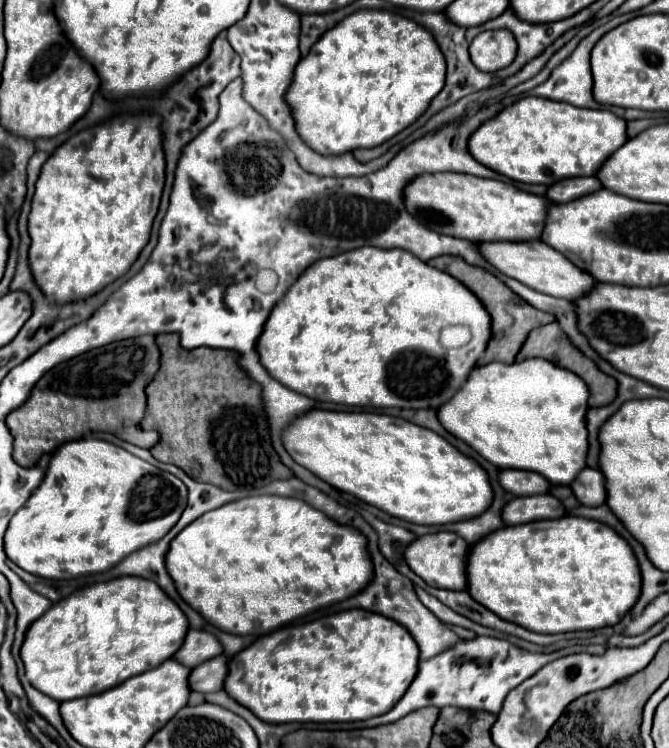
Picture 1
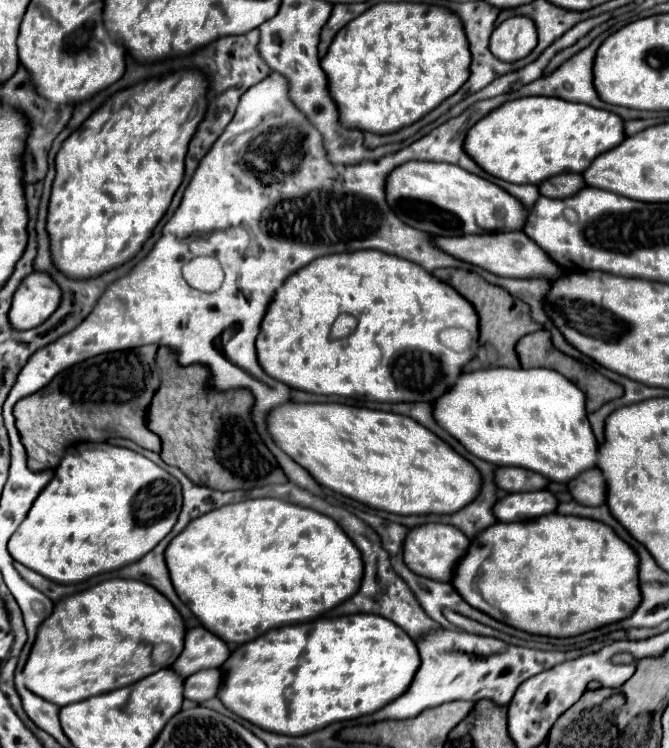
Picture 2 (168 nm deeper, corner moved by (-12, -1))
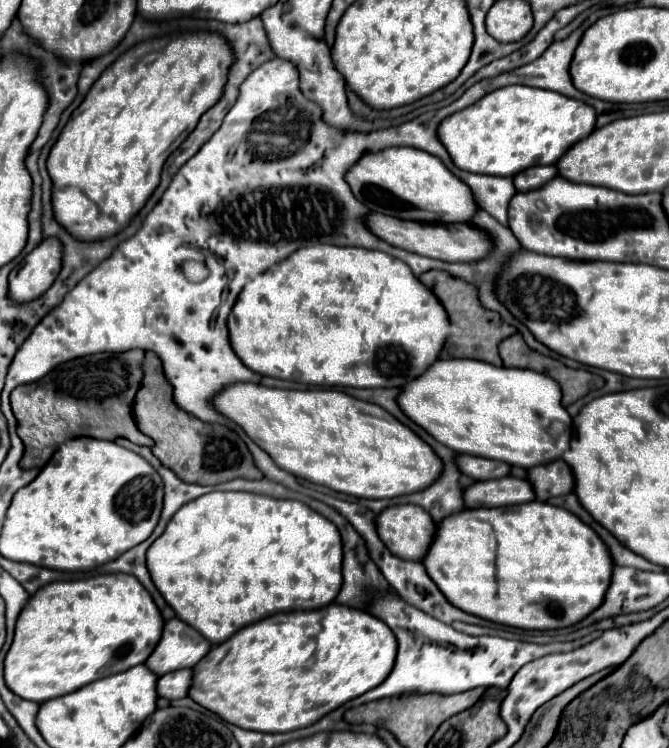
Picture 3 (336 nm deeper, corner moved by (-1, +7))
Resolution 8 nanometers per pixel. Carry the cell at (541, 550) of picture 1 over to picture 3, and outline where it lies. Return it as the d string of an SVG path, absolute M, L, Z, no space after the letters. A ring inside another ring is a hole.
M533 500L507 508L467 508L445 518L423 566L447 600L469 614L523 630L555 630L581 622L603 604L615 564L591 526L565 508Z

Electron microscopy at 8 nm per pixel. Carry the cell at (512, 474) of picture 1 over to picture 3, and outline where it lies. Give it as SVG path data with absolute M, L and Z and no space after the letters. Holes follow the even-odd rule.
M457 456L459 470L473 480L497 480L511 474L511 466L499 460L487 460L477 456Z

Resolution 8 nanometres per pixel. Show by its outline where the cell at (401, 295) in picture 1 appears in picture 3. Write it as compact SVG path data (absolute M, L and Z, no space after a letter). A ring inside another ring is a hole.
M317 244L307 246L297 252L293 252L289 258L279 262L277 266L269 268L255 280L251 280L243 292L239 294L233 316L229 314L229 338L235 354L241 358L241 362L251 368L253 372L261 376L301 382L301 384L315 384L315 386L353 386L353 388L403 388L409 384L409 380L415 380L433 364L433 360L439 358L439 352L449 336L449 320L445 320L445 308L437 304L437 296L417 278L411 274L411 268L379 250L365 250L365 248L345 248L345 246L333 246L333 244Z

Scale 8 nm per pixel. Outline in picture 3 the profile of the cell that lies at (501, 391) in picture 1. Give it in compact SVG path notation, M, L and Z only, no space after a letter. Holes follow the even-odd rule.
M437 360L429 372L405 384L397 402L415 424L455 452L501 460L529 470L551 464L569 450L573 418L561 406L561 396L561 386L553 378L529 368L499 368L481 360Z

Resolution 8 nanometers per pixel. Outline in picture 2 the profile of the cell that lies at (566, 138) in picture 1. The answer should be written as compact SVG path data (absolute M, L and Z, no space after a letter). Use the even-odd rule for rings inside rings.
M516 98L492 110L468 130L464 152L488 174L512 184L540 184L562 172L582 174L590 162L620 144L622 118L578 102L560 98Z

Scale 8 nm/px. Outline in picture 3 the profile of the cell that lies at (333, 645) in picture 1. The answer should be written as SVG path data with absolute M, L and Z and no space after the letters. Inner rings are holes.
M329 604L319 610L281 612L241 628L223 644L211 648L197 664L189 696L235 726L261 732L291 732L315 724L337 706L373 690L393 670L395 656L397 638L391 628L367 610Z

